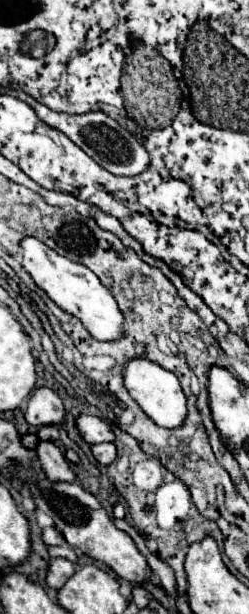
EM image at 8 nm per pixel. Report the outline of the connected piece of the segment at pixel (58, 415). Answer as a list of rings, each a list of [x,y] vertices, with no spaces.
[[[37,387],[27,401],[25,419],[29,425],[35,425],[35,427],[55,425],[63,421],[63,415],[65,415],[63,403],[59,395],[49,387]]]

